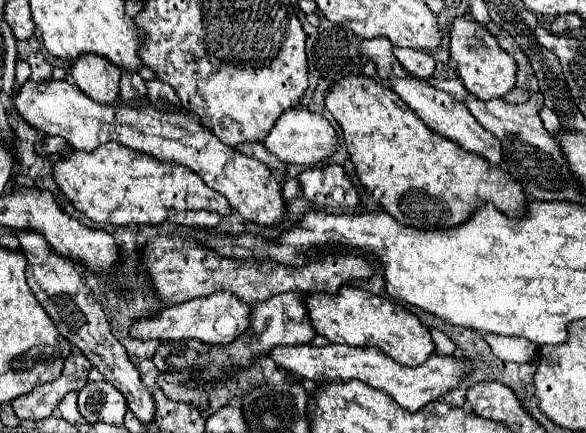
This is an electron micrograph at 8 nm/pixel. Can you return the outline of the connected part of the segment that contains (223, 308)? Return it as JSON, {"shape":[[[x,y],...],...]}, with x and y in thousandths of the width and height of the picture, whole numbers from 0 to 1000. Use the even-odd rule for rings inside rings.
{"shape":[[[363,677],[357,686],[340,686],[340,691],[326,691],[326,695],[285,709],[282,718],[275,718],[258,737],[234,737],[224,755],[224,774],[244,788],[340,783],[360,797],[391,797],[422,764],[425,746],[428,746],[428,704],[418,704],[411,691],[398,686],[394,677]]]}

